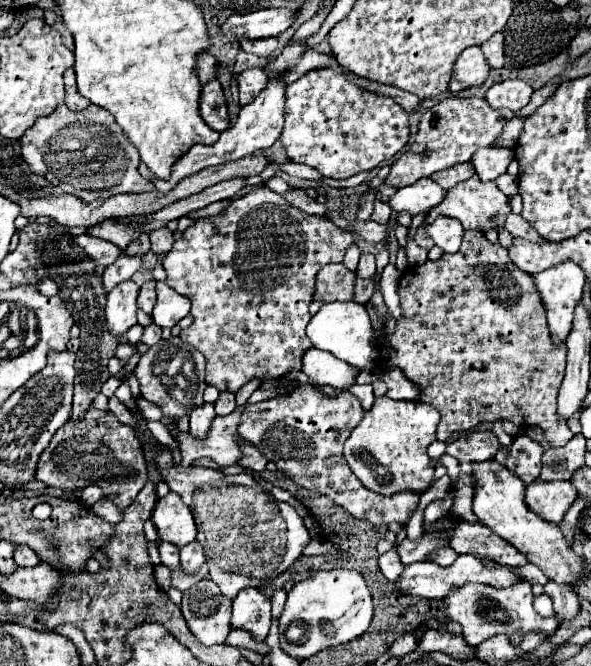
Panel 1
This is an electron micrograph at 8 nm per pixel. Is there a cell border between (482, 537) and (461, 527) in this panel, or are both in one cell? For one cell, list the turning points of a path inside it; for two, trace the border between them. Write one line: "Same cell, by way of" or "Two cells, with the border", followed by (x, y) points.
Same cell, by way of (474, 531)

